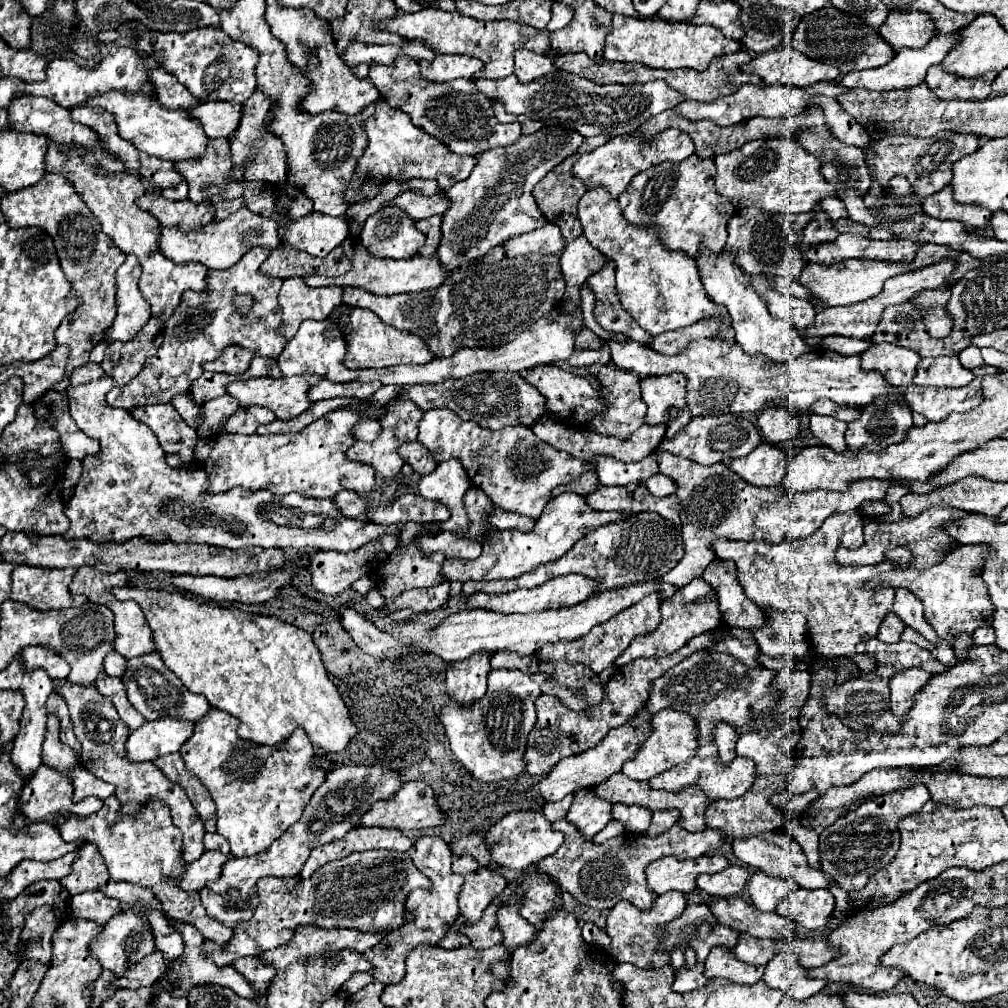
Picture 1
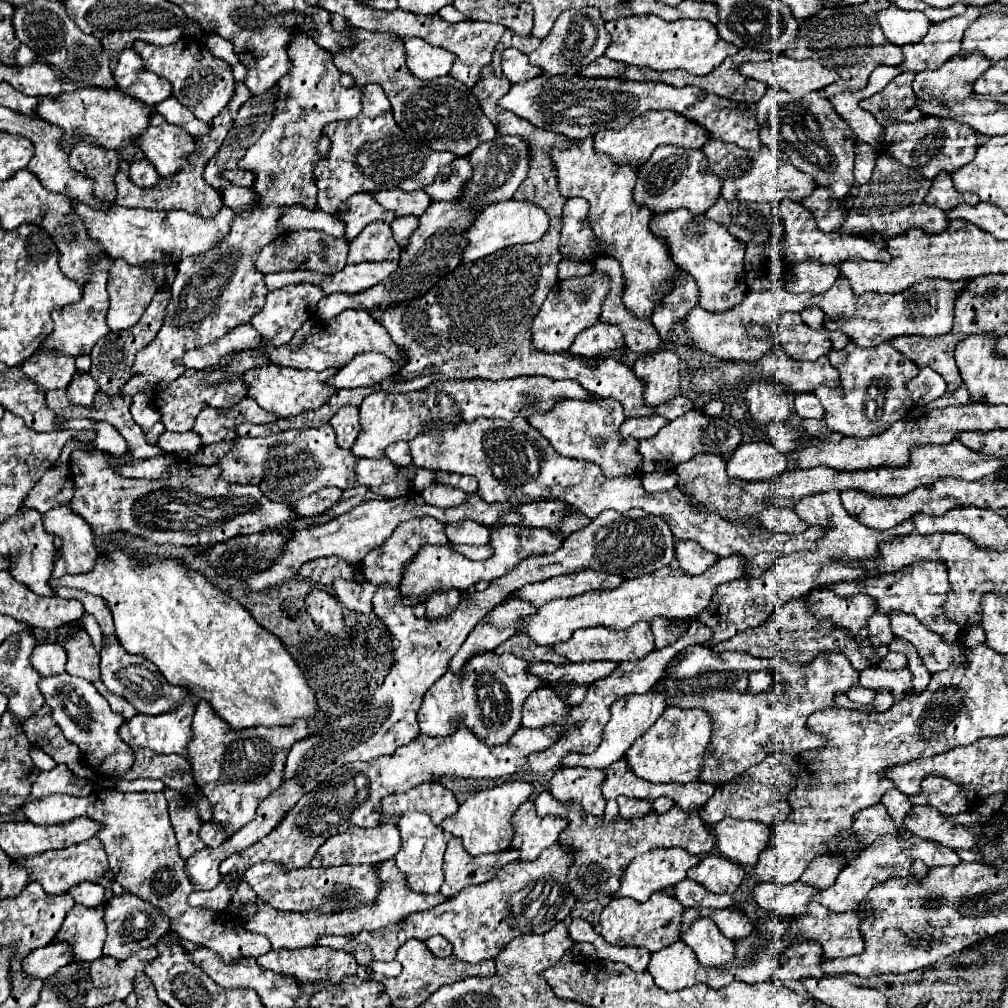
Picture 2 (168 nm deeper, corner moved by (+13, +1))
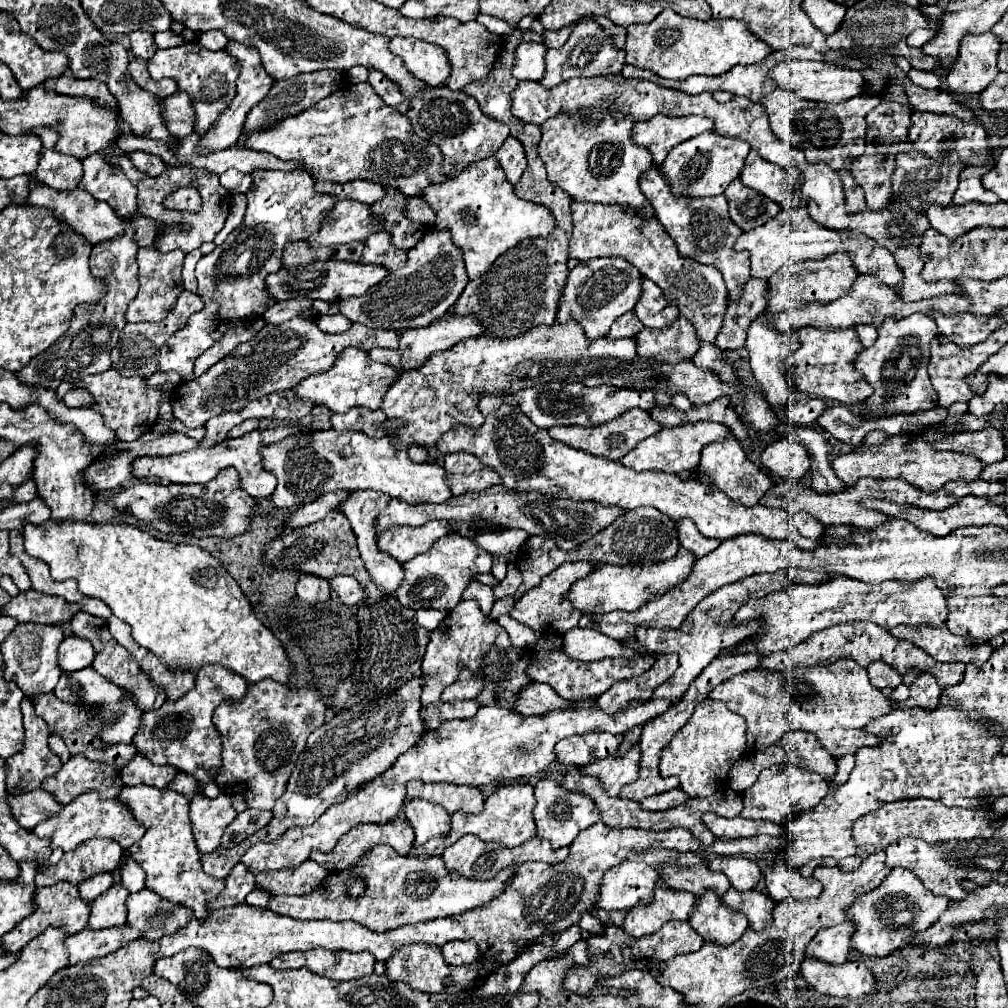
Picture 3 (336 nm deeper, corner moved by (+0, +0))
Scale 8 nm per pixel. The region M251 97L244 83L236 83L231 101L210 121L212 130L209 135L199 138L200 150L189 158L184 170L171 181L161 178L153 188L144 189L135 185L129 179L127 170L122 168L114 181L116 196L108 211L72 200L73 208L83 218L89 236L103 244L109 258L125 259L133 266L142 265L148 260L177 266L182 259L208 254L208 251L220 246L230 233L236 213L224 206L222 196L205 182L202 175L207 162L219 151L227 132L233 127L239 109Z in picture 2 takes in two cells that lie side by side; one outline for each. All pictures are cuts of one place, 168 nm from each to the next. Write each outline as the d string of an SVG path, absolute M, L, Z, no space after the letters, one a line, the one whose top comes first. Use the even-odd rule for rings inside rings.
M236 83L235 94L231 98L231 101L227 103L225 109L221 110L221 113L210 121L212 125L212 130L209 135L199 138L200 150L197 150L196 154L189 158L189 162L184 166L184 170L180 171L176 177L172 178L171 181L166 181L166 179L158 180L158 184L153 188L144 189L135 185L131 179L129 179L128 172L125 169L120 169L119 174L115 178L116 185L116 196L114 204L123 207L130 207L131 209L146 209L152 211L172 211L172 210L183 210L189 214L196 214L204 216L205 218L210 218L210 216L215 216L220 208L224 206L222 196L217 193L211 185L205 182L203 179L203 171L209 159L215 156L219 148L227 135L227 132L233 123L235 123L235 118L239 114L239 109L252 97L249 89L244 83Z
M75 200L72 202L75 212L83 218L89 236L103 244L109 258L125 259L126 263L133 266L142 265L148 260L177 266L182 259L208 254L208 251L220 246L230 233L232 219L236 215L226 206L222 206L215 216L205 218L183 210L167 212L131 209L113 203L108 211L103 211Z

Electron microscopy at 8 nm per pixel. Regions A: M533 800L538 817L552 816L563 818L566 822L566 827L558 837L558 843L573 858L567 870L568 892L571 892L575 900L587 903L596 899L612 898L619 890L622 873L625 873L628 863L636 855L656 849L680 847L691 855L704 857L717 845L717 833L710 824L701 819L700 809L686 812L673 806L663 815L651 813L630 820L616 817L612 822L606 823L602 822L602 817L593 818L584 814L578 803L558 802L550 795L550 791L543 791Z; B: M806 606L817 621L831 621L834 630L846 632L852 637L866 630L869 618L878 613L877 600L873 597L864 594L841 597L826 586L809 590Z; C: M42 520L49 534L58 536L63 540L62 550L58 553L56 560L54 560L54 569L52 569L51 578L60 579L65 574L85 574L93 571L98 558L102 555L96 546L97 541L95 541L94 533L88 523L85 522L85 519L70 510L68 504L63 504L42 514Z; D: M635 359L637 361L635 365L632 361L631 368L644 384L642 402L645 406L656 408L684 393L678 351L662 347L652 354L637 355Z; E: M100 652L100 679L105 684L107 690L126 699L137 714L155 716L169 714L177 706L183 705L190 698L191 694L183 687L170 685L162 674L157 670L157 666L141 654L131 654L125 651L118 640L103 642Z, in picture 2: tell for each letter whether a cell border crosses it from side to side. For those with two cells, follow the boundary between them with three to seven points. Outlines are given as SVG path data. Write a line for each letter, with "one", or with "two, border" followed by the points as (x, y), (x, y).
A: one
B: one
C: one
D: one
E: one

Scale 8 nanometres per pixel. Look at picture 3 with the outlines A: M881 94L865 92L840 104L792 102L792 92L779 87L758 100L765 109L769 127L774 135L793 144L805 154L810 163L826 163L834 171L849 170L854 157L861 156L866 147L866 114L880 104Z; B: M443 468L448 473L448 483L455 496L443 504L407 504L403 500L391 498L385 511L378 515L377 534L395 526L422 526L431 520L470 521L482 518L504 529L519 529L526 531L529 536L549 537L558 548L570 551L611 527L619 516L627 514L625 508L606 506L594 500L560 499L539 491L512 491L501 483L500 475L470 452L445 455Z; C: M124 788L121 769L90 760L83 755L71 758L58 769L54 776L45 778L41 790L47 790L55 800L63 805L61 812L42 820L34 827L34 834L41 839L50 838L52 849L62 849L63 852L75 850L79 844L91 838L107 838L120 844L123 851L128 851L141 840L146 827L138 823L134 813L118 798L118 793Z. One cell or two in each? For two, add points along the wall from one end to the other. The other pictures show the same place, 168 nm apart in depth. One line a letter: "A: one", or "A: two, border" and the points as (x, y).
A: one
B: two, border (501, 483), (485, 487), (480, 491), (455, 495)
C: two, border (116, 797), (105, 798), (95, 791), (85, 791), (63, 806)

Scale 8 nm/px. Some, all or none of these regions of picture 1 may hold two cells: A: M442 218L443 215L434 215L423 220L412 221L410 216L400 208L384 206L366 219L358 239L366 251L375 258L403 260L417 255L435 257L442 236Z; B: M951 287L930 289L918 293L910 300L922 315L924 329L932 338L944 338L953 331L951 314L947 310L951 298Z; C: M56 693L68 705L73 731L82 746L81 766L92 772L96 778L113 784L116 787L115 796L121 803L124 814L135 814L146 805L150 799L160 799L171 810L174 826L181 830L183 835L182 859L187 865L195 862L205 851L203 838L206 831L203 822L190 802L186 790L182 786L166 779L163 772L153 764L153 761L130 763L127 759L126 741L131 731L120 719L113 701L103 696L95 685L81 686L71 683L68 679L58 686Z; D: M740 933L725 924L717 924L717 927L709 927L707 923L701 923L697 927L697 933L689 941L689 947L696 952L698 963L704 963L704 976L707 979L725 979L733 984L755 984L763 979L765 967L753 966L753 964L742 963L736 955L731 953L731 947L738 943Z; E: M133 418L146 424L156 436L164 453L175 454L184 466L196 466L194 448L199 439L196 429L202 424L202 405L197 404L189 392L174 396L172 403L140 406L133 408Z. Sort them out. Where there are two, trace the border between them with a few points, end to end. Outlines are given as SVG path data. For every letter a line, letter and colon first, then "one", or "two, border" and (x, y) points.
A: two, border (415, 221), (414, 226), (425, 237), (424, 243), (418, 249), (418, 254)
B: one
C: one
D: two, border (730, 947), (722, 945), (712, 947), (704, 962)
E: two, border (172, 403), (171, 405), (174, 410), (183, 421), (195, 429)

